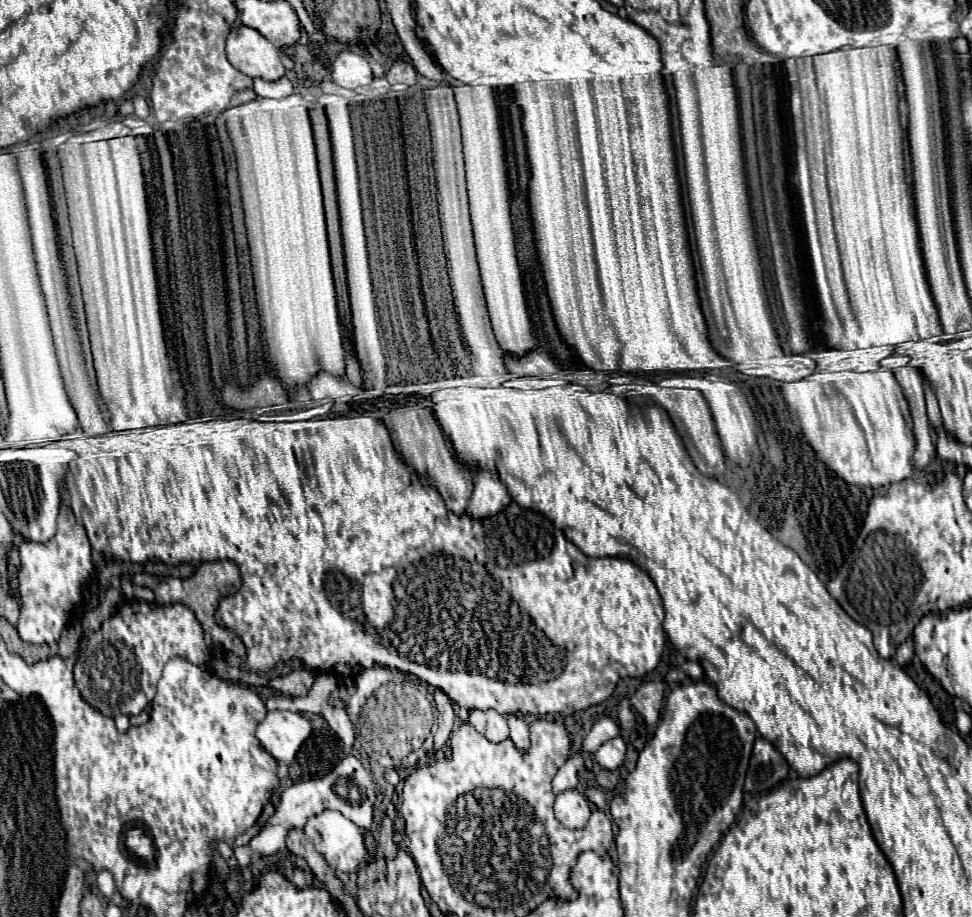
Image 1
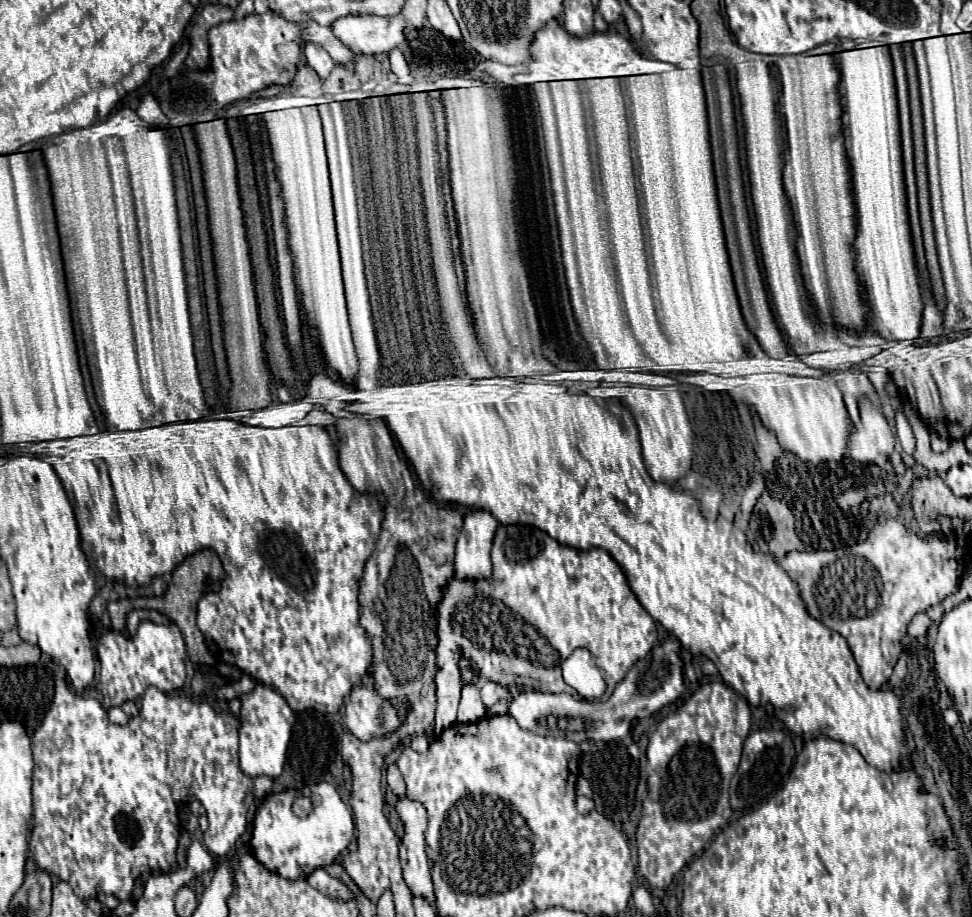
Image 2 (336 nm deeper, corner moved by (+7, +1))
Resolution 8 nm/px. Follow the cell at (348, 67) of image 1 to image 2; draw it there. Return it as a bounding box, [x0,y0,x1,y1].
[303,43,335,79]

